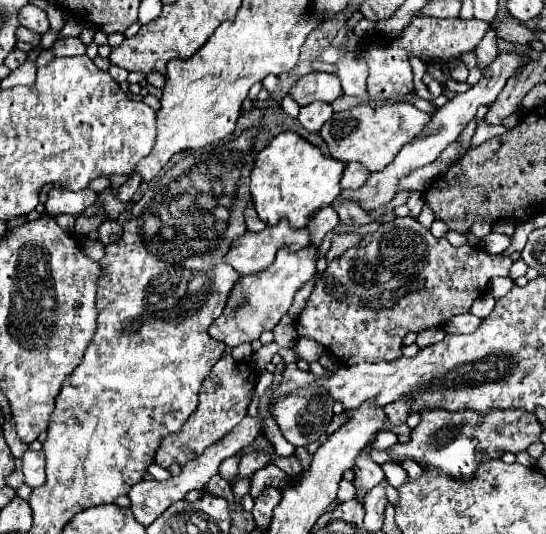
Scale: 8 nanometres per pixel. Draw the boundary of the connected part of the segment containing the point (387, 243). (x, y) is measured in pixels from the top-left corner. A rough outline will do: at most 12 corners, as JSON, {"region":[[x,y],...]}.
{"region":[[397,217],[297,319],[339,365],[469,313],[511,257]]}

